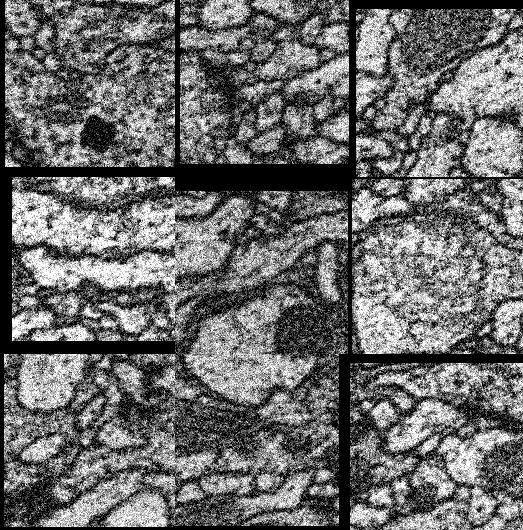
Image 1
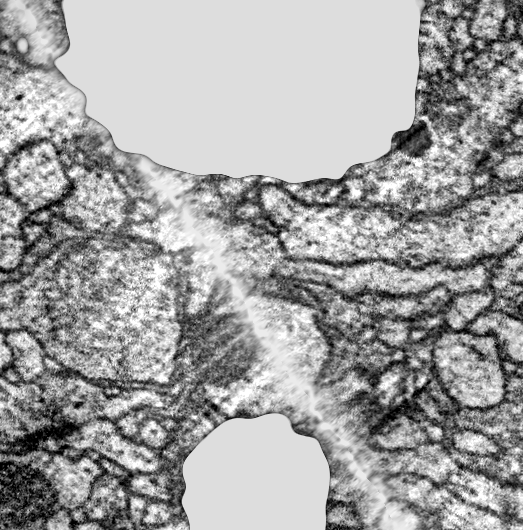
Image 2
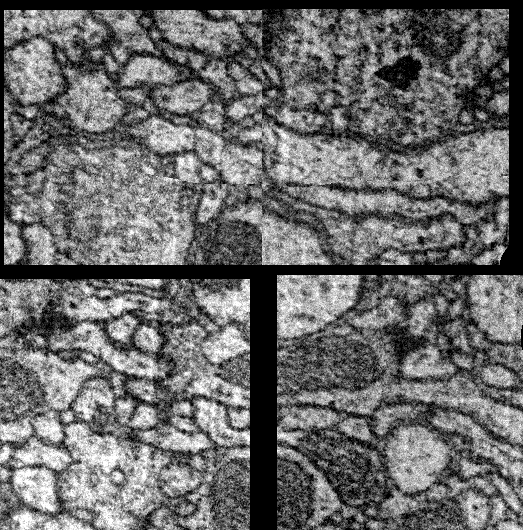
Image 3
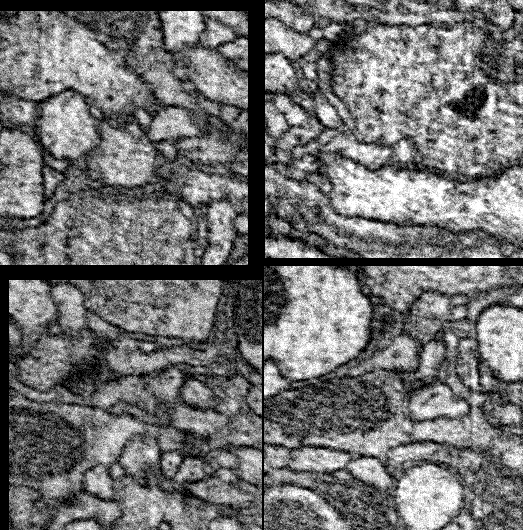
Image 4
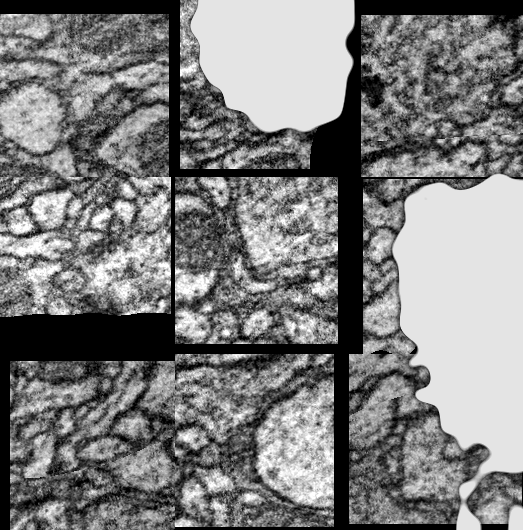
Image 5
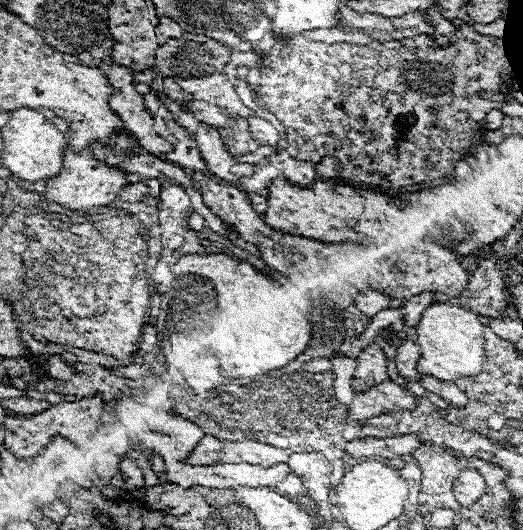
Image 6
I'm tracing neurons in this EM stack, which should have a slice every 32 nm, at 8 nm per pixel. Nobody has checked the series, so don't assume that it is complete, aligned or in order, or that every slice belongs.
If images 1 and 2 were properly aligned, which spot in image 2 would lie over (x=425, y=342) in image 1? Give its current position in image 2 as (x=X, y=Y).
(x=108, y=369)

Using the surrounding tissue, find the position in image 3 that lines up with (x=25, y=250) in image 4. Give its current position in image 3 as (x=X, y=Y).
(x=20, y=196)

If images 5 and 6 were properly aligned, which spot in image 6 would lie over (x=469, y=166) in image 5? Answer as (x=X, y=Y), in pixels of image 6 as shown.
(x=282, y=201)

